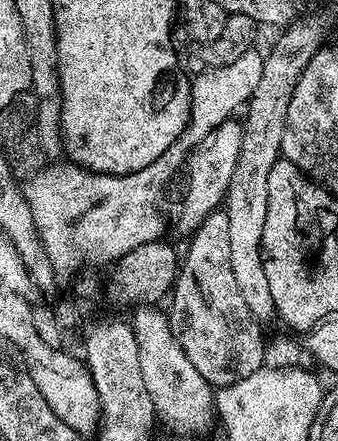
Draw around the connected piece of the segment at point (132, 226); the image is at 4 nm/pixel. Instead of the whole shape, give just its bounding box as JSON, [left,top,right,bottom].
[23,51,264,273]

